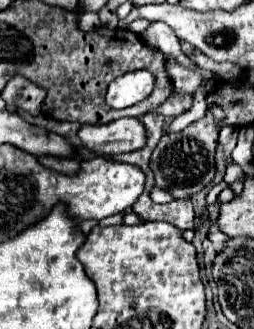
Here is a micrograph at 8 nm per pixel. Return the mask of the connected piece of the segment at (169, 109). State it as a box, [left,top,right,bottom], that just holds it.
[158,90,192,116]

